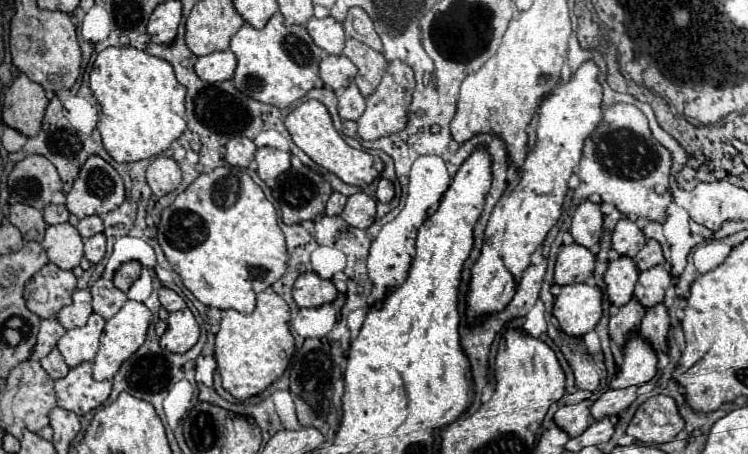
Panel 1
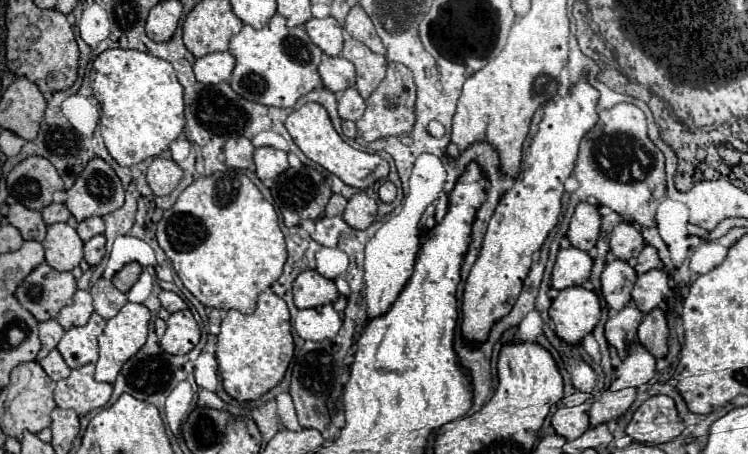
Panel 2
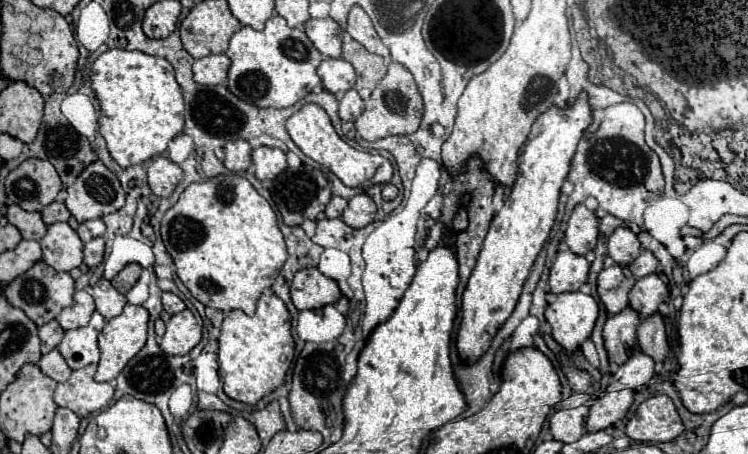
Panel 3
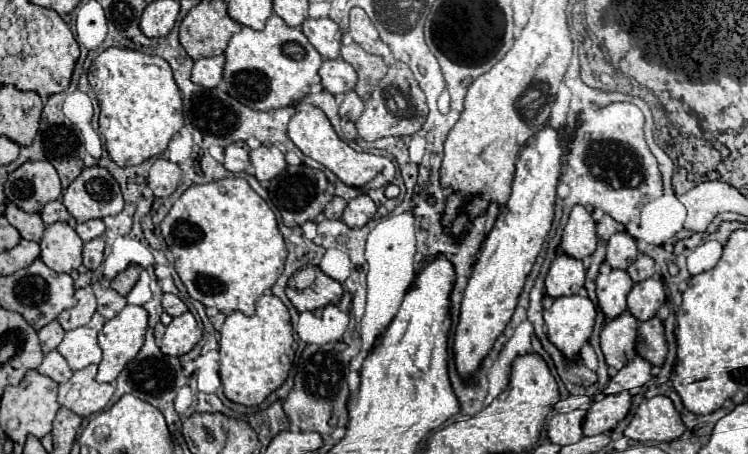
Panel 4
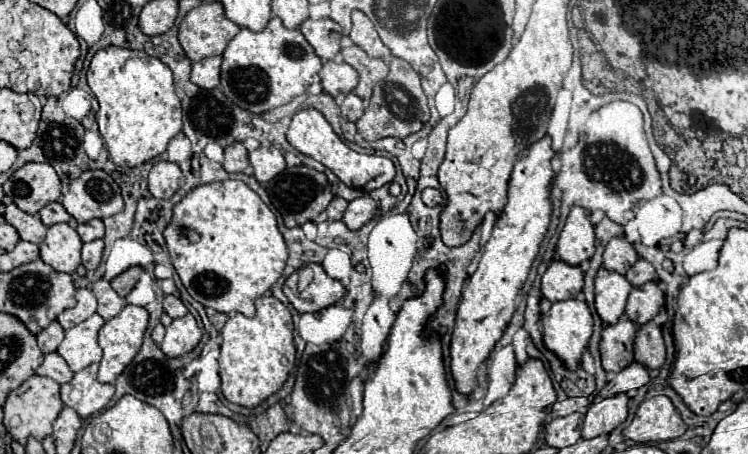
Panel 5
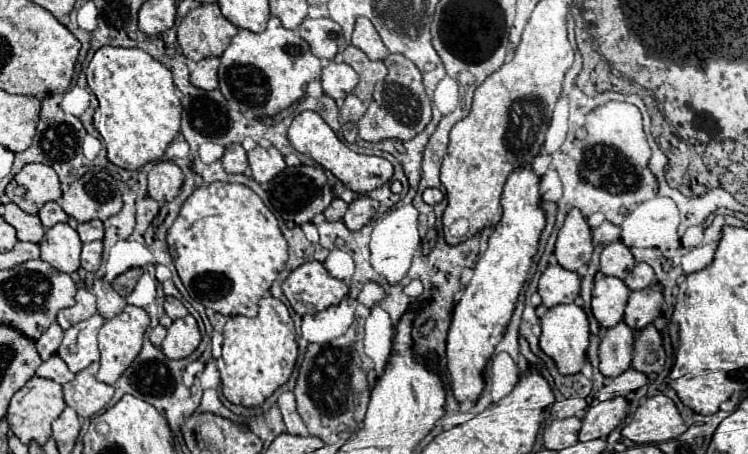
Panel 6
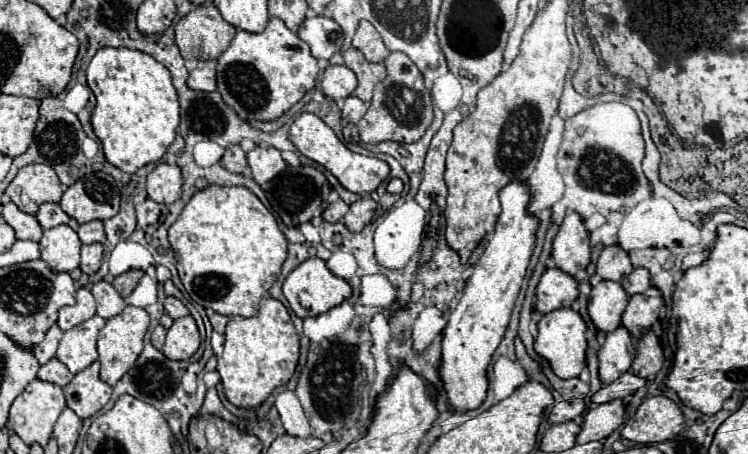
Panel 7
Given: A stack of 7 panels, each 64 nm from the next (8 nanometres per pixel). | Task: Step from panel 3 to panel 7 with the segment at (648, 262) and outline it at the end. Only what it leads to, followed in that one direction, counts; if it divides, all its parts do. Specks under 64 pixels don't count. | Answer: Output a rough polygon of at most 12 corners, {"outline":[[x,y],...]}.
{"outline":[[634,268],[622,278],[626,292],[642,294],[652,286],[646,268]]}

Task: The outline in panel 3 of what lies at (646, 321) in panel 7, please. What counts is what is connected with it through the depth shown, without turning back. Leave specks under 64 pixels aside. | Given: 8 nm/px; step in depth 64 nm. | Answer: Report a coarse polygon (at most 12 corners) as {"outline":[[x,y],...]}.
{"outline":[[662,274],[636,280],[630,306],[642,316],[658,312],[668,298]]}

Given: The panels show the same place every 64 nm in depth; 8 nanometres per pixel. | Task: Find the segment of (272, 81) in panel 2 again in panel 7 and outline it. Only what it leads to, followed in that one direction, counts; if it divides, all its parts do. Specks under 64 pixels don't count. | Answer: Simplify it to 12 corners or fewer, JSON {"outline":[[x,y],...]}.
{"outline":[[280,18],[238,30],[218,92],[244,120],[276,120],[320,72]]}

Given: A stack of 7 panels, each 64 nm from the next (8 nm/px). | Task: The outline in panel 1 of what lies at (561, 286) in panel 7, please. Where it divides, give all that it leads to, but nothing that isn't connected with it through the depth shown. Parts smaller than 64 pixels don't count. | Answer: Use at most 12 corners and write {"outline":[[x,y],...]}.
{"outline":[[576,242],[556,260],[556,284],[586,282],[596,256]]}

